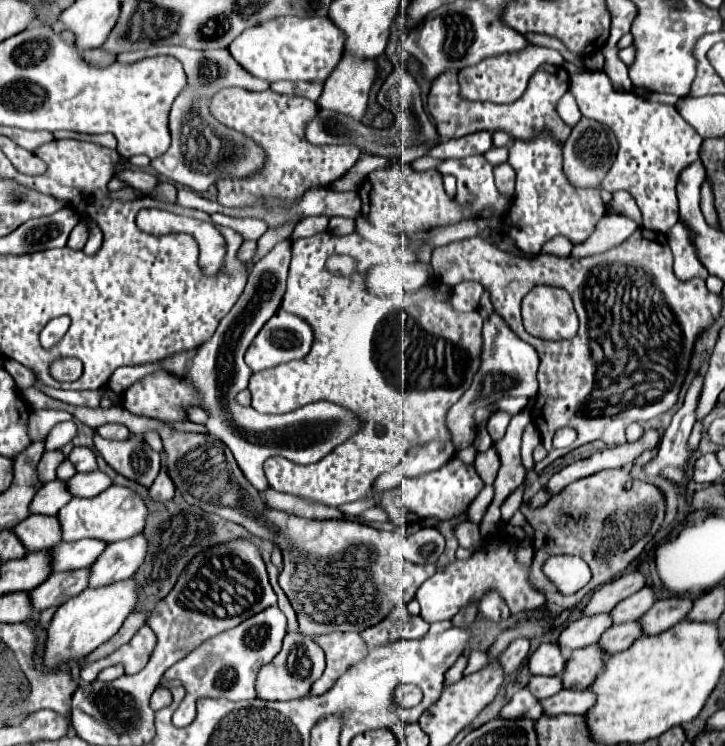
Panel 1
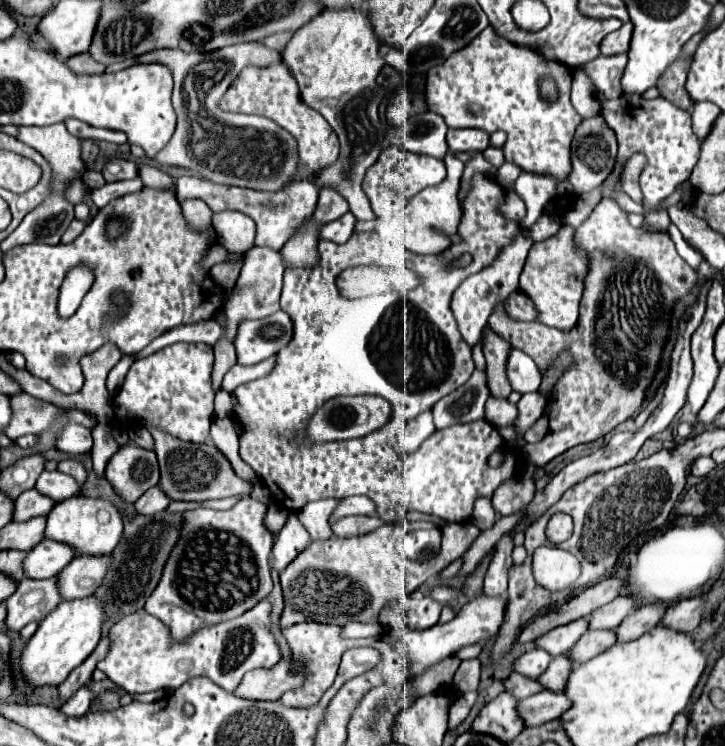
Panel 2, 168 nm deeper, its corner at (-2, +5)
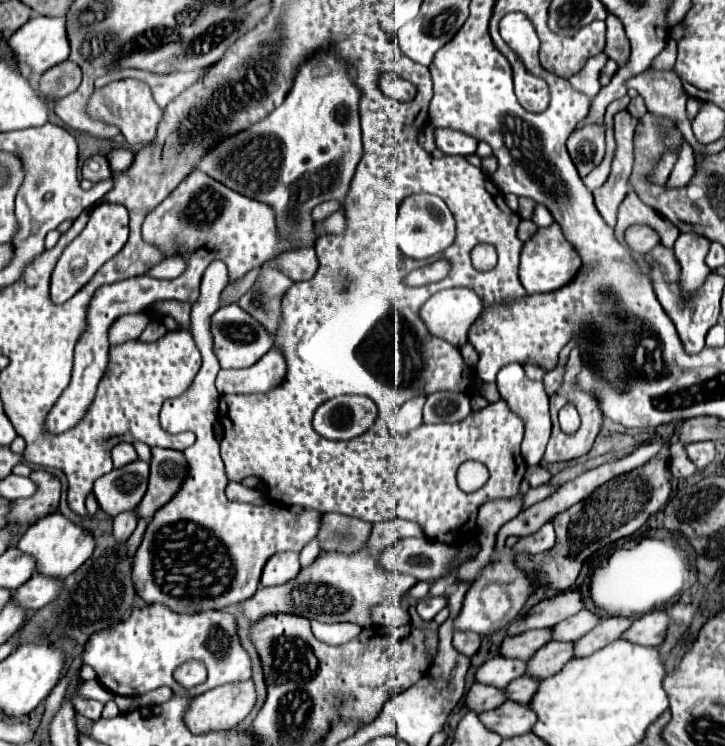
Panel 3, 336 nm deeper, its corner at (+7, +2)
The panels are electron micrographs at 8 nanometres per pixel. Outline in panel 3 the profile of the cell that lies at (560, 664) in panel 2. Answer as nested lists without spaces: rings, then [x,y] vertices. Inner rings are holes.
[[[526,675],[514,679],[514,683],[510,683],[510,687],[504,687],[506,699],[510,699],[514,703],[522,703],[522,705],[530,703],[530,697],[536,693],[536,689],[538,689],[538,681],[530,679]]]

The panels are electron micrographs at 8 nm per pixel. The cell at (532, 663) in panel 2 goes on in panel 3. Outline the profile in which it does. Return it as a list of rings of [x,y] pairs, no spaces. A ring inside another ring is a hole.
[[[492,657],[482,667],[478,667],[476,681],[504,689],[512,679],[524,675],[524,669],[526,669],[526,661]]]

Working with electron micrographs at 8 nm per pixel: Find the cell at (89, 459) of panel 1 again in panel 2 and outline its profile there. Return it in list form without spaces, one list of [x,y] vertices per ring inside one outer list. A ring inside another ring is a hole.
[[[65,458],[65,460],[61,460],[57,470],[63,472],[63,474],[73,476],[77,482],[85,482],[85,478],[87,478],[87,470],[85,470],[85,466],[83,466],[83,462],[79,458]]]

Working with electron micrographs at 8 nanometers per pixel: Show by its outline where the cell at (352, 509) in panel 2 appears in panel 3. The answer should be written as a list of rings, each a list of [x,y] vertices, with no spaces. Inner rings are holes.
[[[212,261],[208,269],[204,271],[202,285],[200,285],[200,297],[192,305],[192,337],[196,341],[196,347],[202,353],[202,367],[198,375],[194,377],[192,385],[188,387],[186,395],[168,399],[162,405],[160,411],[160,425],[168,433],[176,433],[176,429],[192,431],[196,435],[196,443],[184,451],[188,461],[188,475],[182,481],[184,487],[178,489],[176,499],[170,499],[166,507],[162,507],[154,519],[148,523],[144,539],[136,551],[134,557],[134,589],[146,603],[164,603],[176,613],[198,613],[208,609],[222,609],[228,605],[242,603],[250,599],[260,583],[262,569],[266,561],[280,553],[280,551],[296,551],[300,553],[302,547],[316,537],[320,515],[318,511],[304,511],[302,515],[294,515],[290,509],[282,505],[264,503],[260,507],[248,505],[248,503],[232,503],[226,499],[224,489],[228,485],[224,463],[220,459],[220,447],[214,437],[212,425],[216,421],[218,413],[218,399],[220,393],[214,387],[216,373],[220,371],[220,363],[212,351],[212,335],[210,335],[210,315],[220,309],[220,293],[228,285],[228,269],[222,261]]]

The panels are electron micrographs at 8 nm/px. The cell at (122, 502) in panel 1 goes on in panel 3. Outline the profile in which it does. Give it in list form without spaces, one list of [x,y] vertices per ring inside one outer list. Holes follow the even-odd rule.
[[[52,513],[38,523],[30,525],[28,531],[22,535],[22,539],[16,545],[22,553],[30,553],[36,561],[36,573],[38,575],[50,575],[54,579],[64,579],[66,575],[74,573],[94,551],[94,537],[74,525],[70,519],[66,519],[62,513]]]

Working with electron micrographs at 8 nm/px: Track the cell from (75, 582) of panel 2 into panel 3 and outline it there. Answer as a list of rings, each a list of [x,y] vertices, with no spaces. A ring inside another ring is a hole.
[[[32,575],[22,587],[18,587],[16,593],[12,593],[12,599],[20,603],[26,611],[36,611],[44,607],[46,603],[52,603],[62,589],[60,579],[44,577],[44,575]]]

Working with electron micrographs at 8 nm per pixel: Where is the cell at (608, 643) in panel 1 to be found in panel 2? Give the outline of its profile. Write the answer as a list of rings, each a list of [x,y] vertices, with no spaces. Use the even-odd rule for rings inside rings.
[[[589,630],[581,636],[575,648],[569,652],[573,662],[587,662],[617,642],[615,630]]]

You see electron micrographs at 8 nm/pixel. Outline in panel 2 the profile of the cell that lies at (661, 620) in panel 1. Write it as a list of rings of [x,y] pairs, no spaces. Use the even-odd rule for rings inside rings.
[[[645,604],[635,608],[635,612],[631,612],[631,616],[627,616],[623,624],[619,624],[619,628],[615,630],[619,642],[629,642],[643,636],[643,632],[655,628],[663,620],[665,612],[665,604]]]

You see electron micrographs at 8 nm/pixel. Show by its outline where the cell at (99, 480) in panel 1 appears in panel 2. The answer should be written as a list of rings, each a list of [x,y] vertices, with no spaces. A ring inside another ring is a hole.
[[[43,472],[39,476],[35,488],[41,494],[45,494],[45,496],[57,500],[57,502],[61,502],[61,500],[67,500],[71,496],[81,494],[83,484],[79,484],[73,476],[67,476],[63,472]]]

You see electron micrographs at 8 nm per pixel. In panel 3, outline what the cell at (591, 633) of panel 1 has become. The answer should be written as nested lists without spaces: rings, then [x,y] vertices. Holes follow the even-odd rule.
[[[534,629],[516,637],[506,637],[500,643],[500,655],[510,659],[530,659],[542,645],[550,641],[550,629]]]

